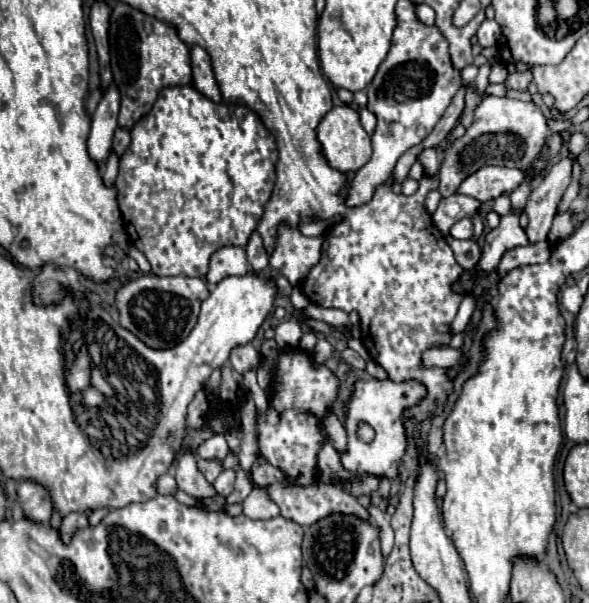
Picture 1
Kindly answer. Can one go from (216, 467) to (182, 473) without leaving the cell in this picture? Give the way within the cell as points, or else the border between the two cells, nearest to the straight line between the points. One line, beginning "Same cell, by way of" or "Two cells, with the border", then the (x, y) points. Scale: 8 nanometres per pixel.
Two cells, with the border (197, 457), (197, 467), (199, 467), (199, 471), (204, 475), (204, 478), (207, 478), (207, 481), (209, 483), (213, 483)

